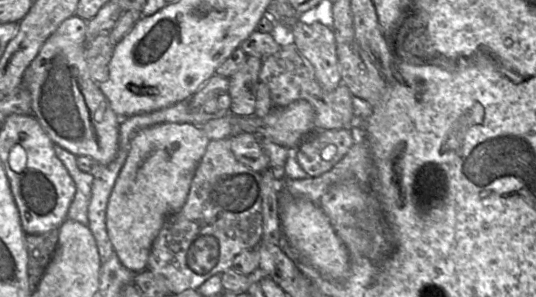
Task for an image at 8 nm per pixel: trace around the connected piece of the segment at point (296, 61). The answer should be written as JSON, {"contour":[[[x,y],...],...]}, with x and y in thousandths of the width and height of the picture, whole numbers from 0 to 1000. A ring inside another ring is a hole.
{"contour":[[[532,152],[517,178],[494,195],[483,276],[500,290],[513,364],[532,360],[554,337],[575,340],[588,374],[586,441],[636,434],[662,418],[660,330],[651,296],[634,283],[625,303],[604,303],[591,273],[582,222],[549,152]]]}

